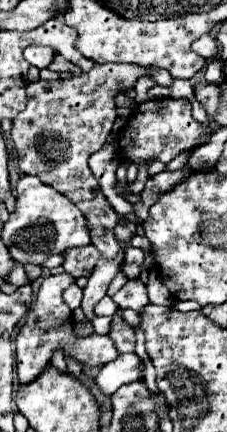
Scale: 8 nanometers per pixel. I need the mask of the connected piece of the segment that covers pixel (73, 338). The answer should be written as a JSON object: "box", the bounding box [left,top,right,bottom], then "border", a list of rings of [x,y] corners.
{"box":[16,272,118,384],"border":[[[62,272],[58,276],[48,276],[44,278],[40,286],[40,292],[32,304],[26,324],[22,326],[16,338],[16,360],[18,360],[18,380],[20,384],[30,384],[34,382],[50,364],[52,356],[56,350],[62,350],[66,358],[74,358],[76,362],[84,366],[104,366],[112,360],[118,358],[118,352],[114,350],[114,342],[110,336],[100,336],[100,334],[90,334],[90,336],[78,336],[74,332],[74,316],[72,310],[66,306],[62,300],[62,292],[74,282],[74,276]]]}

